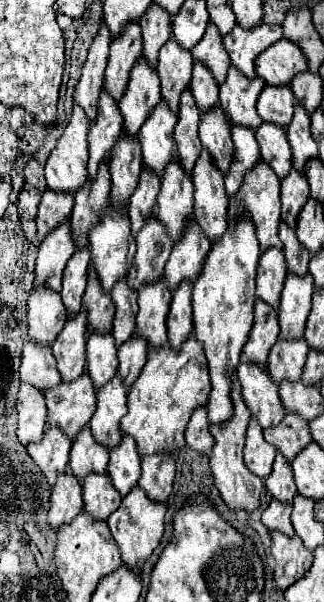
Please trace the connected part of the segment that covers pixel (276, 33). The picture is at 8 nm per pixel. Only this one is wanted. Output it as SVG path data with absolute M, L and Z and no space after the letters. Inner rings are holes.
M260 23L254 29L244 29L244 27L236 25L230 33L224 35L224 45L230 53L232 65L236 65L242 73L246 73L246 77L256 77L256 71L254 71L256 57L266 47L276 43L278 39L282 39L280 25L270 27L266 23Z

